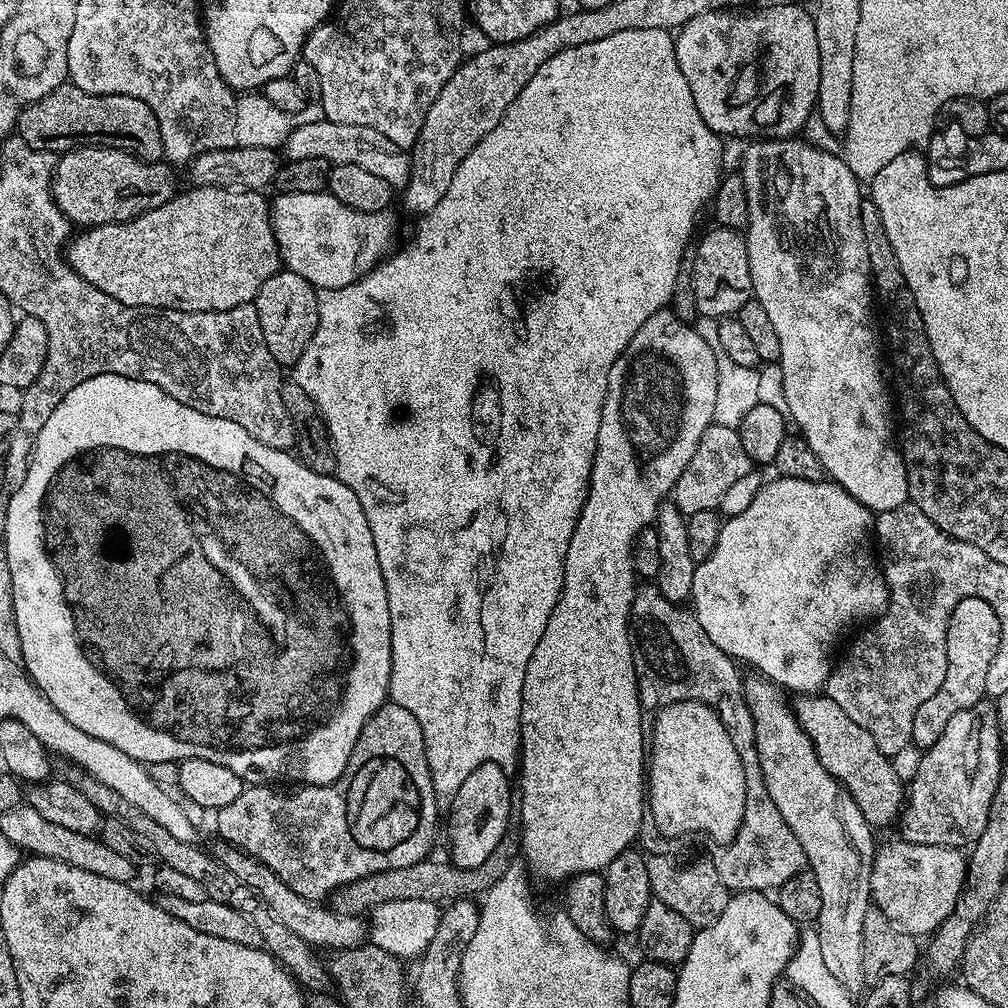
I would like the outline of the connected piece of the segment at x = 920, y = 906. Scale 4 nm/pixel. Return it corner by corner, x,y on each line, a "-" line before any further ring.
899,838
893,840
893,844
885,848
884,845
877,847
872,860
872,904
902,931
917,938
931,937
960,901
968,874
965,853
959,848
922,846

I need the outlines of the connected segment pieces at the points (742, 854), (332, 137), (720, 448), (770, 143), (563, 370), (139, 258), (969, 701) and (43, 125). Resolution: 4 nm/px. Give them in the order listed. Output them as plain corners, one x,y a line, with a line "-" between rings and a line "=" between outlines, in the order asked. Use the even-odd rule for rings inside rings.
655,586
641,587
636,593
632,603
632,618
630,621
632,633
632,661
636,667
636,681
640,687
641,709
659,710
677,704
683,700
697,700
700,704
707,704
714,708
720,720
730,734
730,742
734,742
734,750
738,750
738,758
744,763
744,777
746,778
746,806
744,807
744,820
736,832
736,837
728,844
723,845
720,857
715,857
714,863
722,882
728,887
729,893
763,892
771,893
779,890
790,878
808,868
808,859
802,850
802,842
794,838
790,826
786,826
786,818
778,814
778,806
770,798
766,790
764,775
760,769
760,759
756,749
754,736
754,718
746,706
742,676
736,673
737,661
727,656
702,630
695,611
691,607
681,606
670,602
=
326,119
294,129
285,138
282,156
285,161
322,158
330,166
333,164
358,166
362,170
367,170
369,174
375,174
377,178
383,178
394,190
404,189
410,178
412,165
409,153
394,146
394,142
386,138
386,134
378,134
378,130
370,130
370,126
346,126
346,122
330,122
=
712,423
702,434
698,442
698,450
694,450
694,458
682,470
678,482
672,488
671,503
686,518
698,514
698,510
719,509
722,494
738,478
743,478
747,472
753,471
752,459
742,446
742,438
737,429
=
760,138
744,152
740,160
738,174
746,186
746,202
750,206
750,218
746,229
748,252
768,252
768,284
784,284
784,340
778,340
780,347
780,384
784,387
784,404
787,415
797,424
799,435
818,454
818,462
822,462
827,479
833,480
842,490
849,492
862,506
866,506
872,513
894,510
898,506
909,503
908,479
904,458
900,454
897,437
894,435
894,404
890,399
890,392
884,389
886,368
880,365
882,360
882,344
878,339
878,328
872,325
874,316
874,285
870,270
870,257
866,255
866,238
862,234
860,221
860,201
862,199
861,181
846,166
843,155
827,152
808,144
804,138
789,138
787,140
773,140
=
623,32
610,34
610,38
598,38
598,42
590,42
587,48
571,48
562,50
562,54
554,54
530,82
526,82
526,90
519,96
515,104
508,107
508,115
500,121
500,127
495,128
490,136
484,137
483,144
474,146
466,158
454,170
454,182
450,182
446,194
442,194
442,202
434,206
434,210
423,213
419,217
420,225
416,233
408,240
405,248
397,247
392,255
380,261
361,280
355,280
350,286
342,286
334,290
323,290
318,295
318,330
314,330
314,338
302,350
302,358
291,369
291,379
314,402
320,411
324,425
328,427
328,436
332,439
332,449
336,459
335,477
354,494
358,494
358,502
362,502
362,514
366,527
372,535
374,550
378,550
378,566
382,566
382,578
386,582
386,598
390,602
390,622
392,623
392,673
388,694
391,703
406,706
414,718
418,718
418,726
422,726
422,738
426,742
426,762
430,766
430,774
434,782
434,794
437,801
448,802
458,794
458,786
466,782
467,776
473,770
478,770
482,762
500,764
506,770
517,767
522,755
520,751
520,715
522,714
522,682
526,678
526,666
530,666
530,654
534,654
534,646
538,646
538,638
542,638
542,630
546,630
546,622
554,610
564,585
564,559
570,546
570,538
574,534
574,526
578,522
578,514
586,502
588,479
592,473
594,450
598,442
598,426
602,402
606,398
606,382
610,374
610,366
626,350
630,338
638,334
642,322
661,310
669,307
678,274
682,270
680,264
684,260
684,251
689,251
692,236
692,216
700,212
700,207
707,205
716,195
716,188
722,179
720,159
724,156
721,137
710,134
706,122
702,122
702,114
698,114
698,106
694,106
694,94
690,94
690,86
686,86
686,78
682,78
682,70
678,70
678,58
675,47
670,46
670,36
667,32
=
199,186
189,189
189,192
181,191
162,206
133,220
89,227
85,236
77,235
67,245
68,265
83,280
102,290
102,294
131,308
217,312
253,303
262,282
282,268
280,252
272,233
269,201
264,201
260,192
=
962,598
948,619
946,630
946,670
942,678
942,686
938,691
926,698
922,706
918,706
918,714
914,714
914,730
912,744
923,750
934,746
938,738
942,738
942,730
946,730
950,718
958,714
958,710
966,710
970,706
981,703
985,699
988,687
986,674
990,674
990,666
994,662
994,654
998,654
1000,645
1000,619
982,598
=
66,82
46,98
20,111
16,119
16,132
34,150
67,150
77,146
120,148
139,160
160,162
164,160
162,134
154,110
138,98
126,94
90,94
77,84

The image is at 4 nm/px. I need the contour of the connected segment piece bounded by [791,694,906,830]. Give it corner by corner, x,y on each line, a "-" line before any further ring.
800,694
791,701
796,720
806,730
822,766
848,791
850,798
858,802
858,810
871,824
873,829
880,830
883,824
897,819
906,800
906,784
900,781
891,759
874,746
868,730
862,730
838,702
831,700
827,694

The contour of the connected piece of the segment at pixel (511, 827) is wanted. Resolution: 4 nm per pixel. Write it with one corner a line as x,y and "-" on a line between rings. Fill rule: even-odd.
514,788
510,794
510,809
502,839
494,846
494,851
480,866
462,868
450,860
440,862
435,858
420,860
412,866
398,867
397,870
380,871
378,874
368,875
366,878
356,879
342,888
337,888
330,897
332,911
340,916
359,916
369,913
383,902
406,901
434,901
444,904
458,899
474,898
483,895
506,874
510,866
521,855
521,818
522,792

